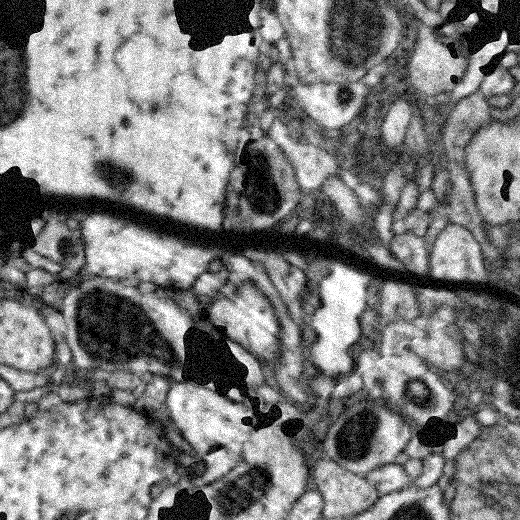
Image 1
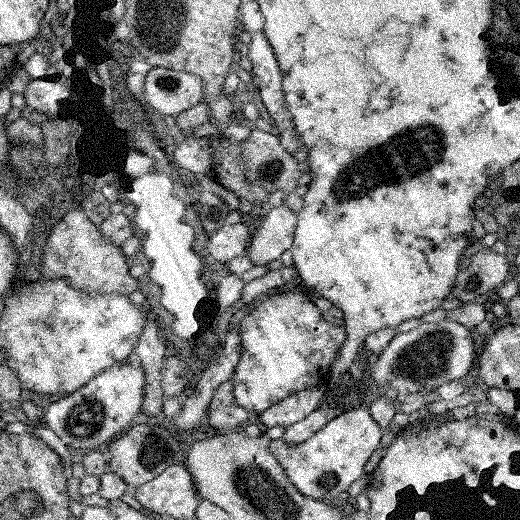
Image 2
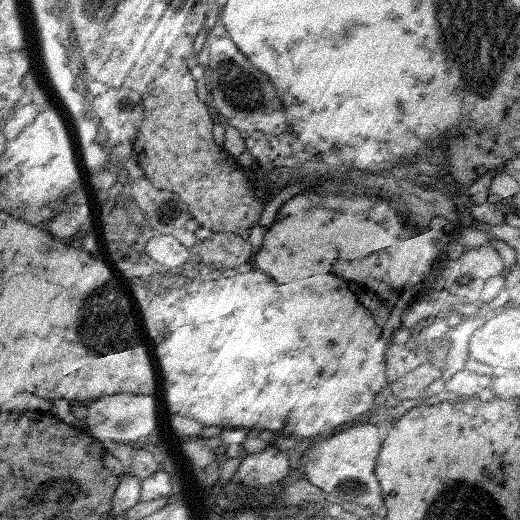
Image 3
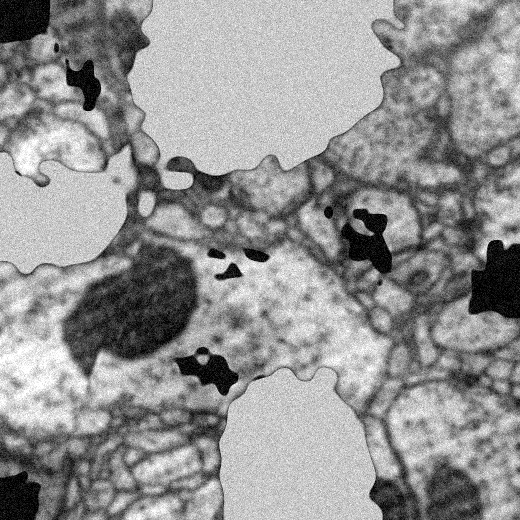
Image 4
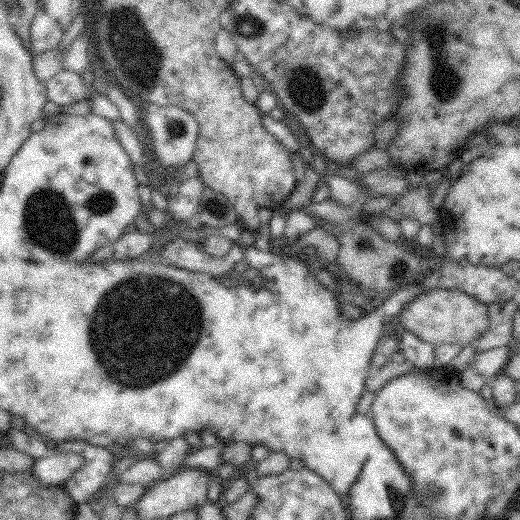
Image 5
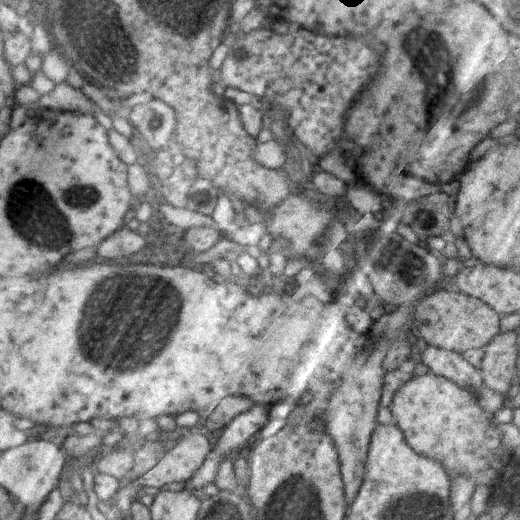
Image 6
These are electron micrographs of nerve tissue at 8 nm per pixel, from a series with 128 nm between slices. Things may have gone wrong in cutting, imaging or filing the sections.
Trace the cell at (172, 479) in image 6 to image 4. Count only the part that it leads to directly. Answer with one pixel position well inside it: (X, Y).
(180, 469)

